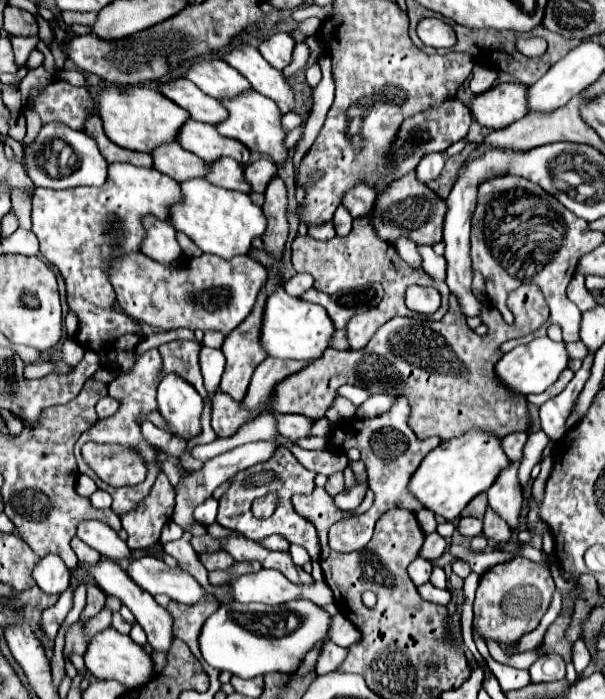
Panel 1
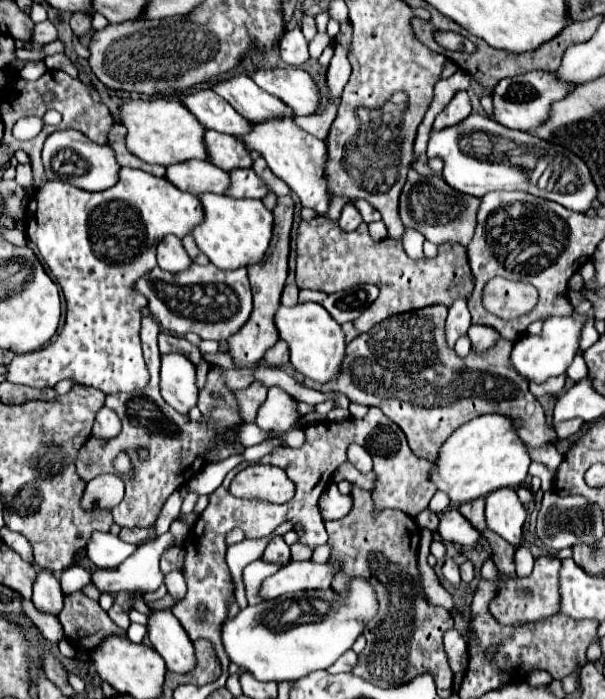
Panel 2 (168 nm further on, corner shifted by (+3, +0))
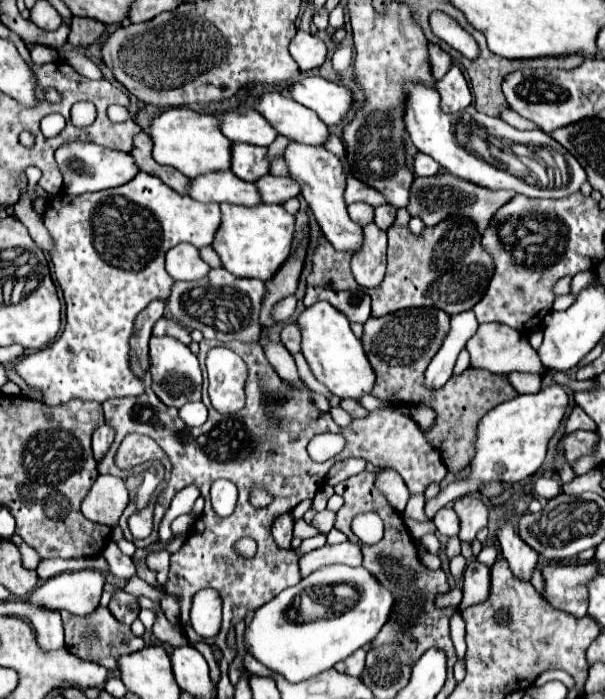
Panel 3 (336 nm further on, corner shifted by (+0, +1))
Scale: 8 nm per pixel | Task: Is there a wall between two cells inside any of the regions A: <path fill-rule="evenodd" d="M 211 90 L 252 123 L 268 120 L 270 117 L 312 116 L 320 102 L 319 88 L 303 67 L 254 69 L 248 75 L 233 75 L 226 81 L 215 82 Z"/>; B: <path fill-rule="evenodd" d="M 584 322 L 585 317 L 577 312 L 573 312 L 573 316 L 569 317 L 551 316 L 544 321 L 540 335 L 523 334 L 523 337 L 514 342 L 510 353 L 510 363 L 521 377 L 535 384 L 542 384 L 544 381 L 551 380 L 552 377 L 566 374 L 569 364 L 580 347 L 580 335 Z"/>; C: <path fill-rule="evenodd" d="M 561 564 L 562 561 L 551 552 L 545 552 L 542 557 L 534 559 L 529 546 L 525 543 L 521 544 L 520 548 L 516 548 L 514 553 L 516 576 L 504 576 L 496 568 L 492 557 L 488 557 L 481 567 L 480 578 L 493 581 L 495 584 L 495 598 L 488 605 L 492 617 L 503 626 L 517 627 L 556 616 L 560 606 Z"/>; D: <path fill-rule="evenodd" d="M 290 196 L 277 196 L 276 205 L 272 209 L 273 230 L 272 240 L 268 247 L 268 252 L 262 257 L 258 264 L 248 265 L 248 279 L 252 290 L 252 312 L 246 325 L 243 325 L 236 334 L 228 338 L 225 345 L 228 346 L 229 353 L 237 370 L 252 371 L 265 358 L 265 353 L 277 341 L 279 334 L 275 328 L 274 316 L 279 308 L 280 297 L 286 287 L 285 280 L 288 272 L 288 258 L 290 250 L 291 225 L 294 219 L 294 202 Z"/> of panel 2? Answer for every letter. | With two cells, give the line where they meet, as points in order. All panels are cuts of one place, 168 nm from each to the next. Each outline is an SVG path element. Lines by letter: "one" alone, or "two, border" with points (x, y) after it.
A: two, border (248, 75), (264, 90), (286, 104), (291, 110), (293, 117)
B: one
C: two, border (534, 559), (529, 574), (522, 577), (516, 576)
D: one

